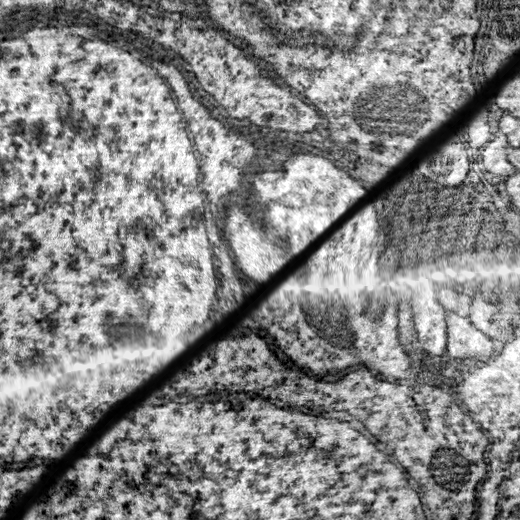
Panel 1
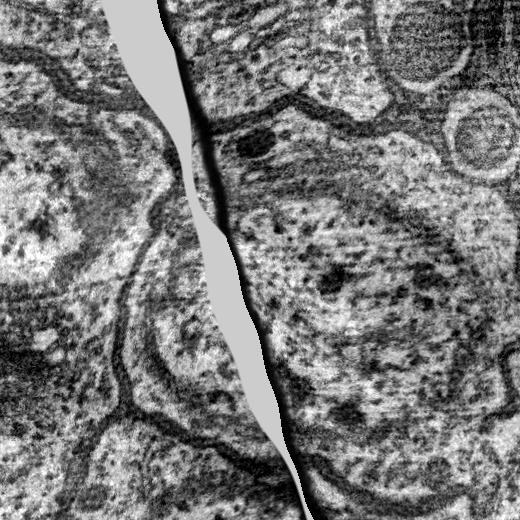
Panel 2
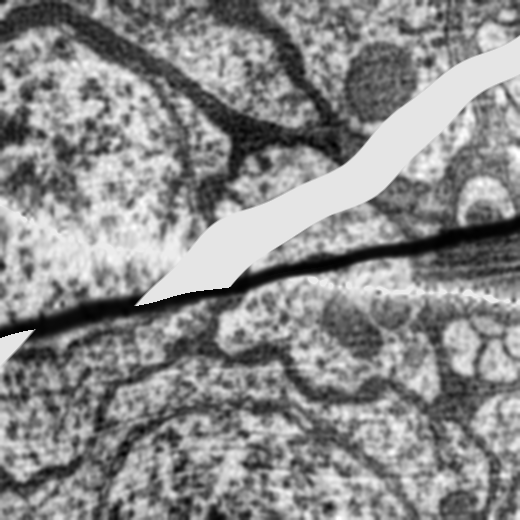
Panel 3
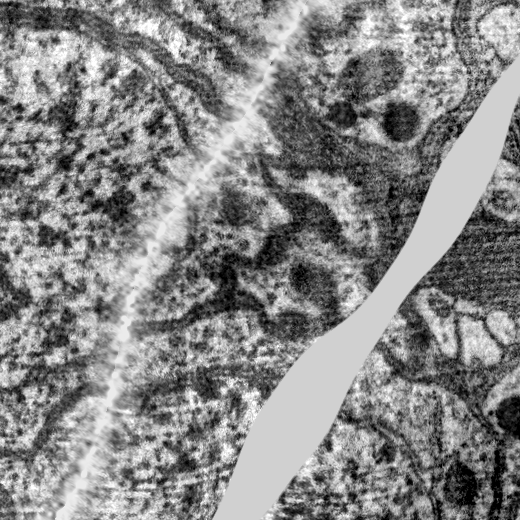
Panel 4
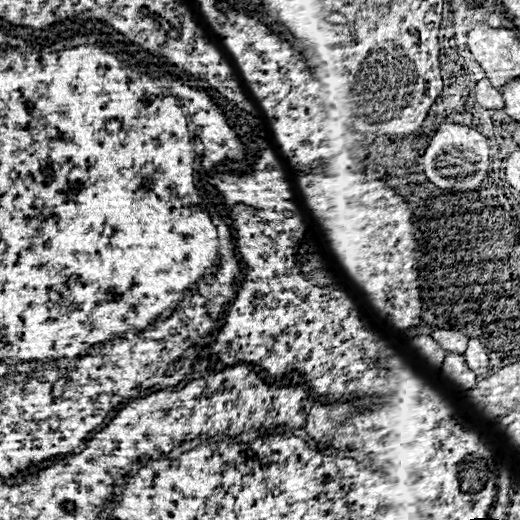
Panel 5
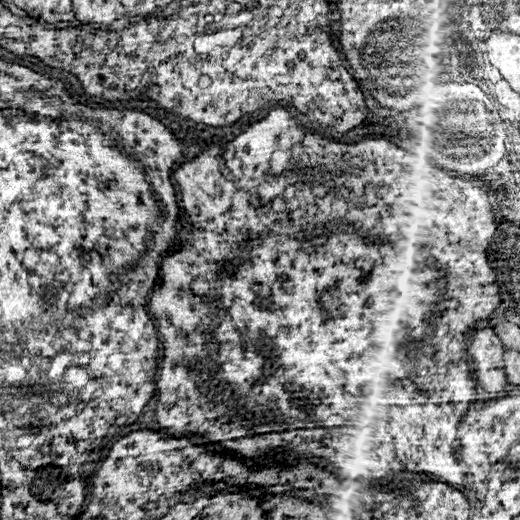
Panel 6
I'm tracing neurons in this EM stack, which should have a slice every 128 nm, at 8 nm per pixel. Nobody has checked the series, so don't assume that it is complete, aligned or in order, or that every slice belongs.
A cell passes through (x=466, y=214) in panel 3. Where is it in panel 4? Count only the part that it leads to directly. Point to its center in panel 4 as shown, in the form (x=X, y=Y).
(x=506, y=194)

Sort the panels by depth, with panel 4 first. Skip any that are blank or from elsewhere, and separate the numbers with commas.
4, 1, 3, 5, 6, 2

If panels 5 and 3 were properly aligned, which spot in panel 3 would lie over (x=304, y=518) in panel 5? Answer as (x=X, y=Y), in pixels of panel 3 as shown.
(x=307, y=514)

